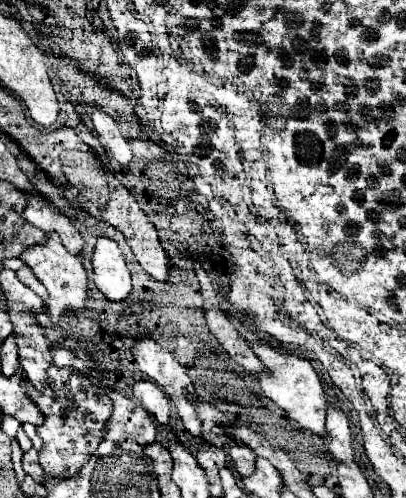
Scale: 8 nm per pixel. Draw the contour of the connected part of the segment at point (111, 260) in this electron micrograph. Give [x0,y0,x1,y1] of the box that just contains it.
[92,238,132,300]

